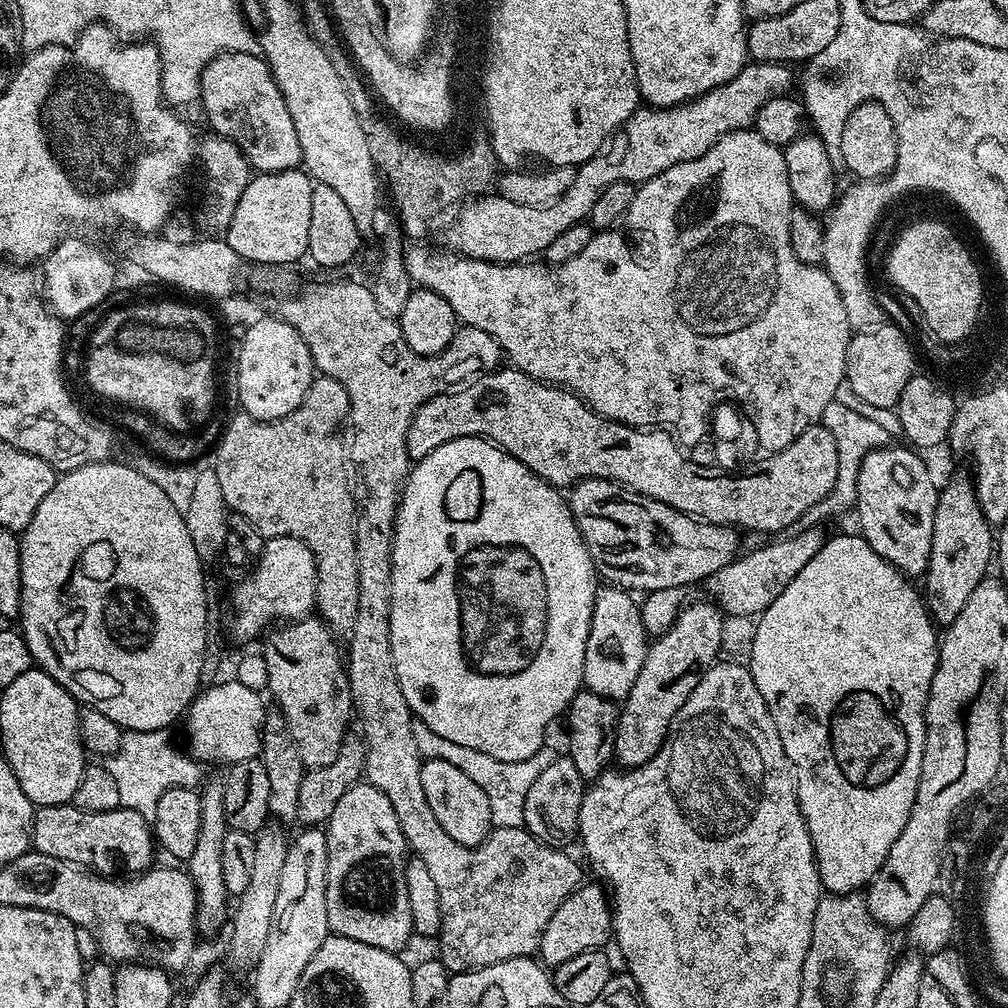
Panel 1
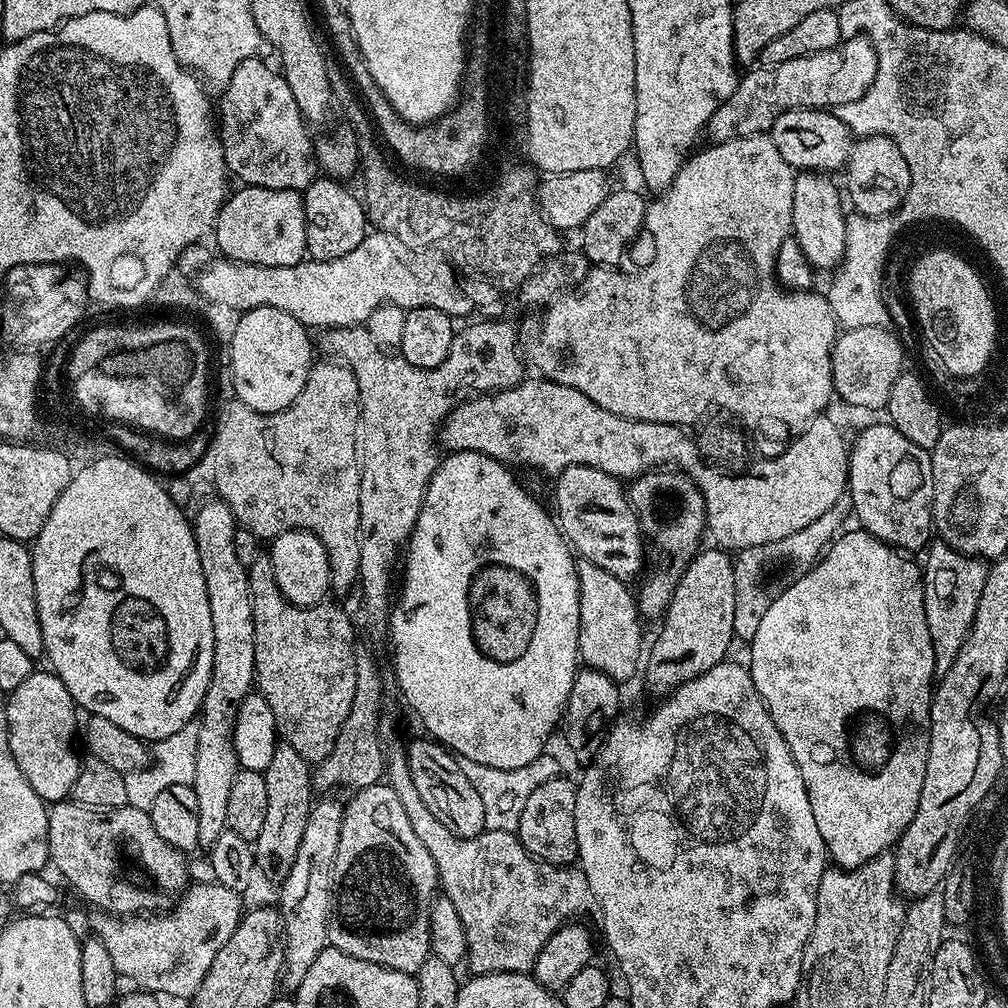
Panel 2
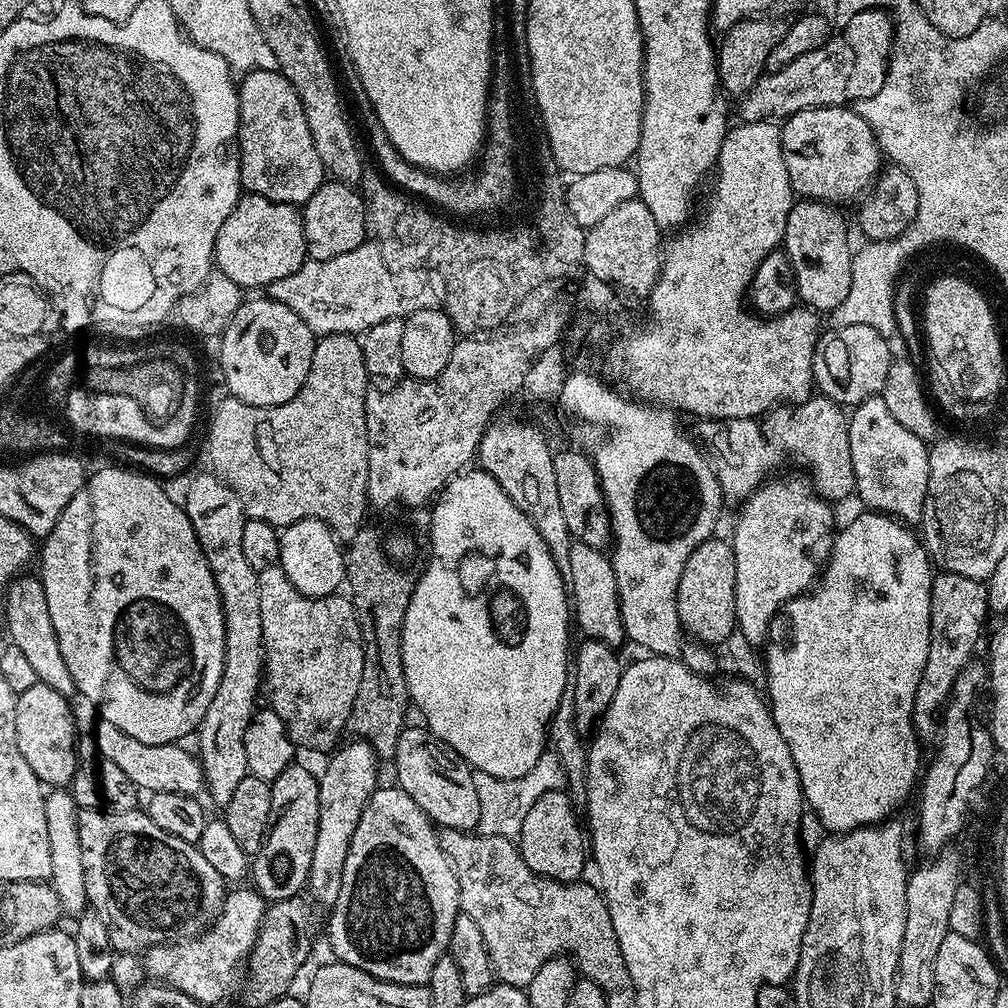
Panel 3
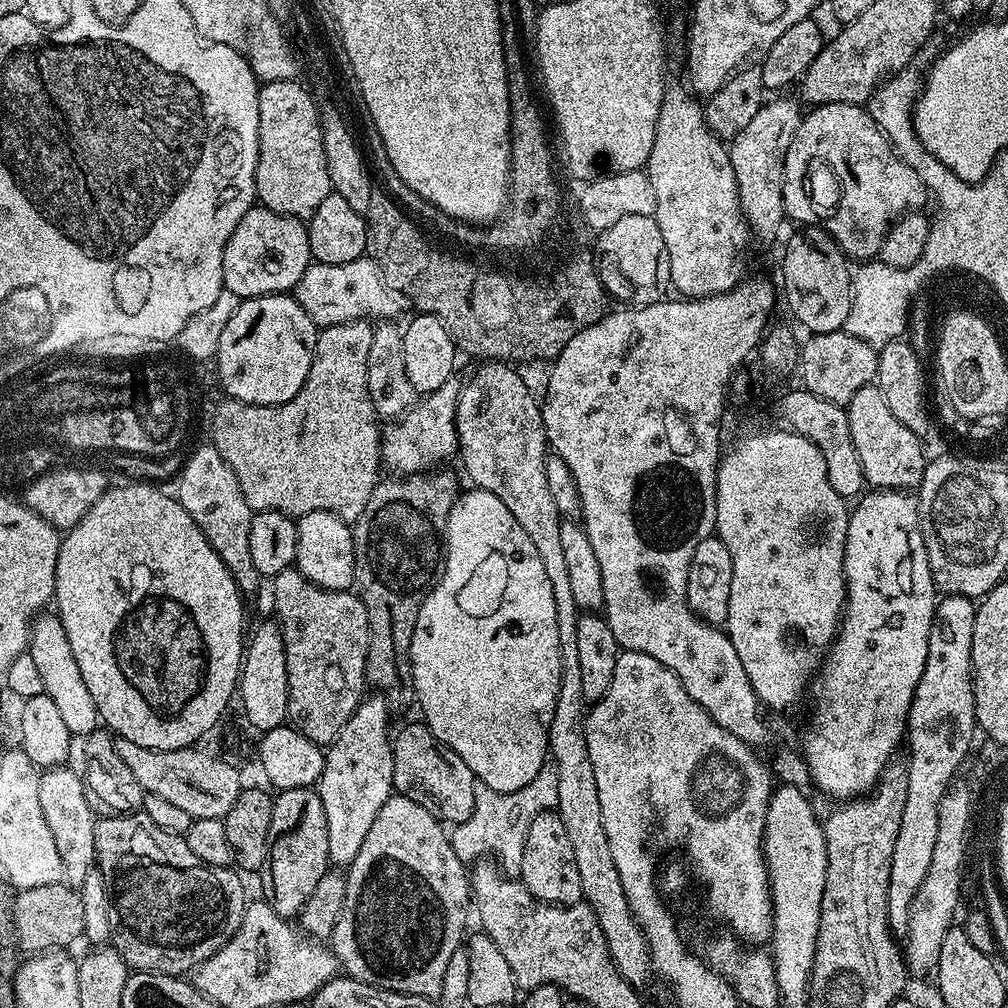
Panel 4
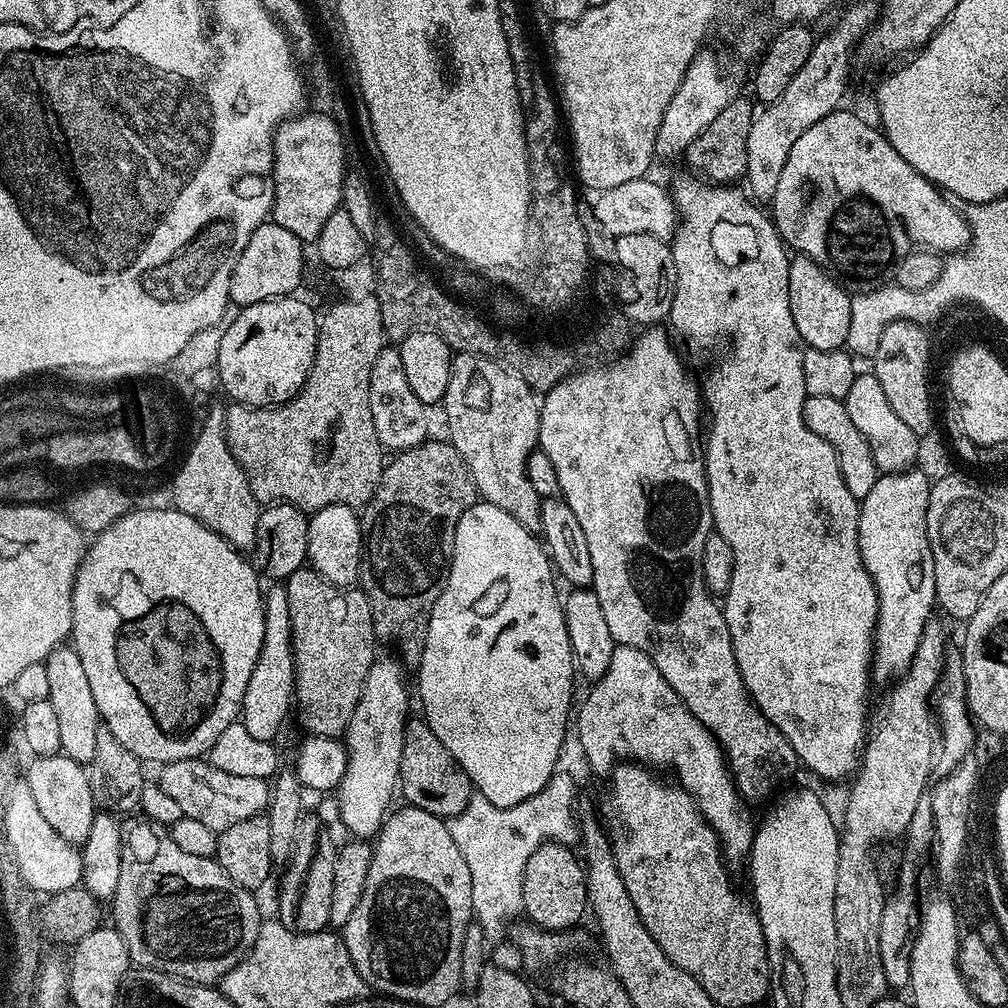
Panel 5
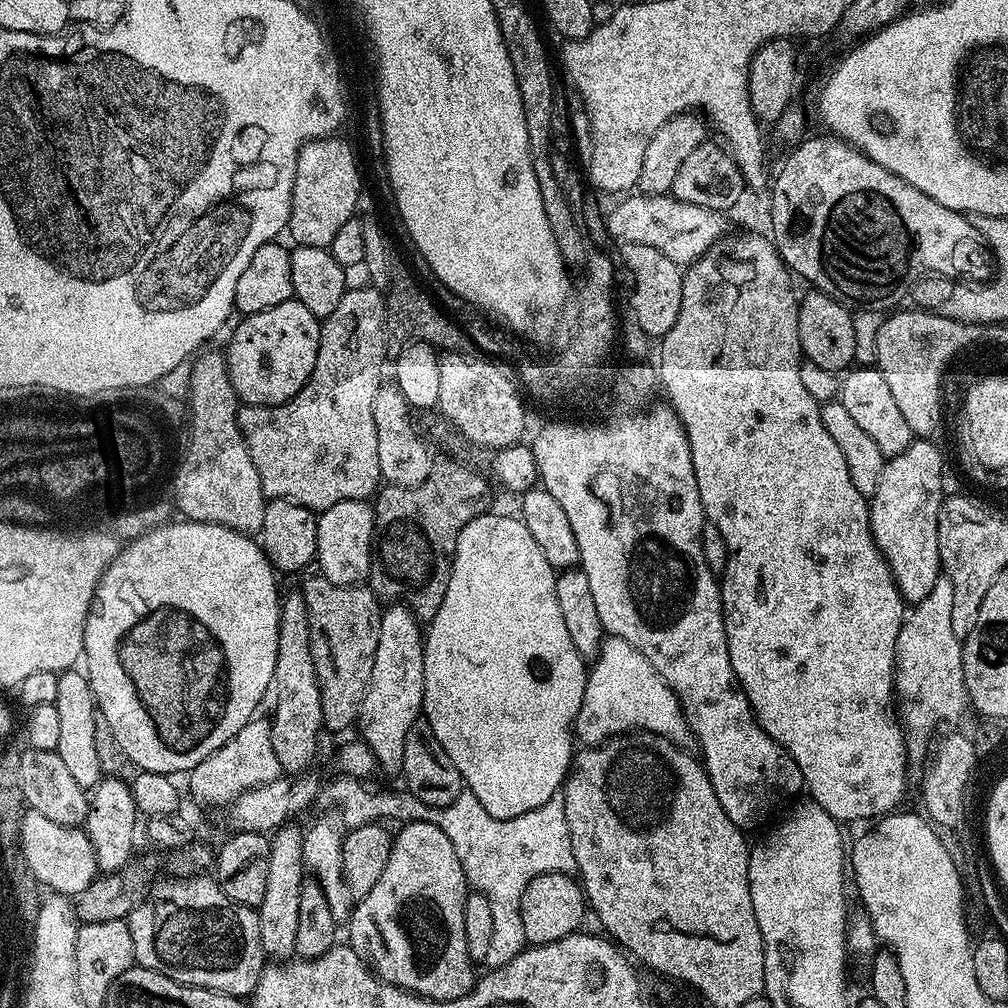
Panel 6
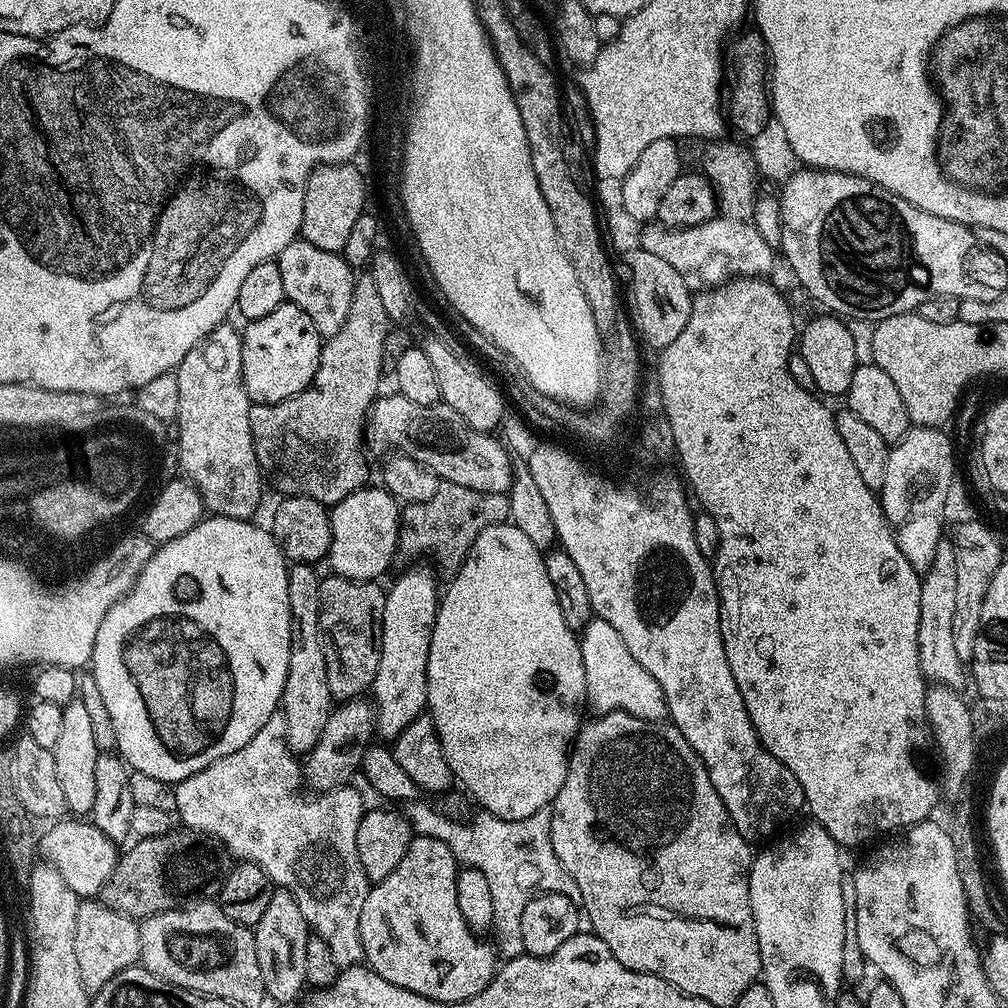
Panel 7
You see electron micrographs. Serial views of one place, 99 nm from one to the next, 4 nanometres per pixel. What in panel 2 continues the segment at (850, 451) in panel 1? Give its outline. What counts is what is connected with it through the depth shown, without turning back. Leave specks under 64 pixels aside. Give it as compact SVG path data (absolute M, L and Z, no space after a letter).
M845 493L829 511L822 514L821 518L816 518L810 522L809 526L804 526L798 534L790 534L787 538L779 539L778 542L770 542L764 546L750 546L739 549L733 557L734 566L734 630L735 637L740 641L750 642L758 632L758 625L762 622L762 617L769 609L772 596L762 587L757 586L762 578L762 573L771 560L788 560L793 579L802 578L809 572L812 565L819 560L825 548L835 539L835 536L843 529L842 524L846 518L851 517L852 497Z

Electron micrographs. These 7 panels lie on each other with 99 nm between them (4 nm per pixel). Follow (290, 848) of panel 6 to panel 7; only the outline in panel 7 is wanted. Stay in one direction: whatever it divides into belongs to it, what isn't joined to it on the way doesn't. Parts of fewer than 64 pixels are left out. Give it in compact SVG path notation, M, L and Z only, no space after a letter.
M283 890L273 891L270 906L266 906L262 918L254 926L259 969L269 1001L277 1000L280 1004L288 1004L300 996L300 991L308 984L306 974L306 942L310 929L306 918L302 918L302 910L298 910L298 902L290 893Z

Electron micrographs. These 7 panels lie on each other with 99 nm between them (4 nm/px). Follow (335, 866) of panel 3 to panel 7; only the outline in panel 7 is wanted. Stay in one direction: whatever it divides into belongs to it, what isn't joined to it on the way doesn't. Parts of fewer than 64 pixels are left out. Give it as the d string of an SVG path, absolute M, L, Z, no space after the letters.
M412 566L409 572L402 573L396 585L387 589L384 598L382 658L370 689L376 710L376 732L384 742L395 741L396 736L425 711L428 702L428 655L438 607L437 573L416 567L420 566Z

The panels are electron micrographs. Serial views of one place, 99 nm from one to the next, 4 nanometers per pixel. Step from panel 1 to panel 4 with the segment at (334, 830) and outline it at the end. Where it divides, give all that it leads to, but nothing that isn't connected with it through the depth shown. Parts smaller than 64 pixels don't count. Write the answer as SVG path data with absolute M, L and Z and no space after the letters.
M393 794L386 802L386 806L378 810L378 818L374 818L374 826L370 826L362 847L358 849L358 854L346 869L346 902L342 906L342 914L338 914L338 922L330 937L330 947L336 954L339 967L354 980L373 984L375 988L401 992L407 996L436 998L442 990L442 978L446 975L446 965L450 963L454 950L461 948L462 941L465 939L464 927L468 924L468 912L470 916L470 872L465 861L460 860L458 854L454 854L452 841L445 825L435 820L430 810L422 810L418 802L410 802L410 798Z

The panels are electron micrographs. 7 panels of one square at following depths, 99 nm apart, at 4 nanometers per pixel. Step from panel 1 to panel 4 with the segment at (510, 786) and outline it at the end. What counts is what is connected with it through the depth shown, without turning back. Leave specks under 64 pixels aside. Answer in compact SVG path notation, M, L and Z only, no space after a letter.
M552 762L545 763L544 768L538 770L534 782L522 786L522 790L499 792L490 790L490 786L485 784L476 783L474 814L470 814L466 822L455 825L450 832L454 854L458 854L458 858L465 862L495 858L505 873L519 873L522 866L522 846L526 846L526 830L530 830L530 822L534 822L538 814L553 811L557 802L558 770Z

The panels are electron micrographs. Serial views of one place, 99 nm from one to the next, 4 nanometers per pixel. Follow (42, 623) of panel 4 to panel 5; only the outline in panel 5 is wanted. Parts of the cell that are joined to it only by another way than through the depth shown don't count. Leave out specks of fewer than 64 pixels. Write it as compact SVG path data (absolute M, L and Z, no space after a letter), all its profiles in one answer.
M61 646L55 648L48 659L44 661L50 694L48 701L54 706L54 714L58 718L58 738L60 739L60 752L79 762L91 762L94 758L94 745L98 739L98 730L102 727L100 711L94 702L94 694L90 691L90 682L86 679L86 669L82 666L82 658L78 658L75 648Z

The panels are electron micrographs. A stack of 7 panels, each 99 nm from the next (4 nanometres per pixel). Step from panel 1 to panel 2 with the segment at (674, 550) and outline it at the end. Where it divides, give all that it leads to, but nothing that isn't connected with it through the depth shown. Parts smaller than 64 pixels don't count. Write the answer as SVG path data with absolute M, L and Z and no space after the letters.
M581 464L562 470L554 484L554 516L575 555L594 562L594 566L602 566L602 570L610 570L619 580L632 582L636 575L639 577L644 564L646 537L640 531L640 519L628 503L625 485L620 485L623 483L615 476Z

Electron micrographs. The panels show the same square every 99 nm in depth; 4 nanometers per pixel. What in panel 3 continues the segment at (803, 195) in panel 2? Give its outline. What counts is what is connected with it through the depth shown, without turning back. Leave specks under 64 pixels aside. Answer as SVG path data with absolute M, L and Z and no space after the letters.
M800 198L793 203L786 222L782 250L794 270L799 303L817 314L835 312L852 289L854 248L848 245L848 228L840 212L831 204Z

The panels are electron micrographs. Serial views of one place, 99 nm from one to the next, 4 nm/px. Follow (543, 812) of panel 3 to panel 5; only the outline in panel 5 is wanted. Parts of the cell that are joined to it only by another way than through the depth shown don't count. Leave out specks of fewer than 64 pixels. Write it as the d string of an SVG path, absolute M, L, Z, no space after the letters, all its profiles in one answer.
M546 842L542 846L538 846L538 850L534 850L534 854L530 854L530 858L526 862L522 882L522 908L525 913L528 911L527 919L537 928L543 928L545 932L563 932L575 929L575 924L583 918L584 912L586 916L589 911L584 866L578 859L577 853L575 851L572 853L572 850L566 844Z

